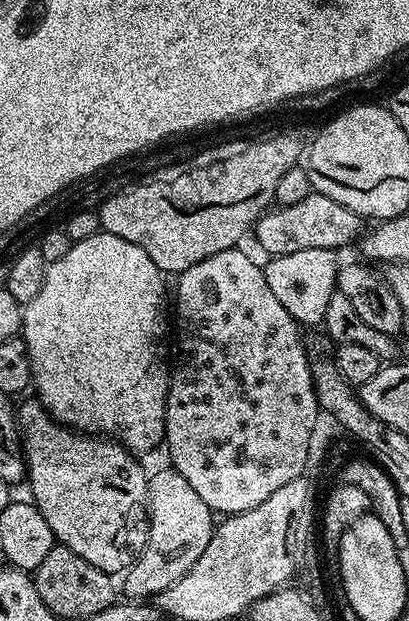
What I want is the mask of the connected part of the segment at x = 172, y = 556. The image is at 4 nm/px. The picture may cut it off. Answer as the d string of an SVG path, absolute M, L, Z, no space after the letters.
M172 467L164 468L148 474L149 538L137 562L123 574L125 593L129 596L126 598L137 603L155 599L158 594L167 591L171 583L183 579L183 575L191 571L195 559L203 555L207 543L211 543L215 528L213 510L207 507L207 503L203 503L203 499L199 499L198 493L191 488L191 483L187 483L187 479L183 479L183 475L179 475L179 471Z

